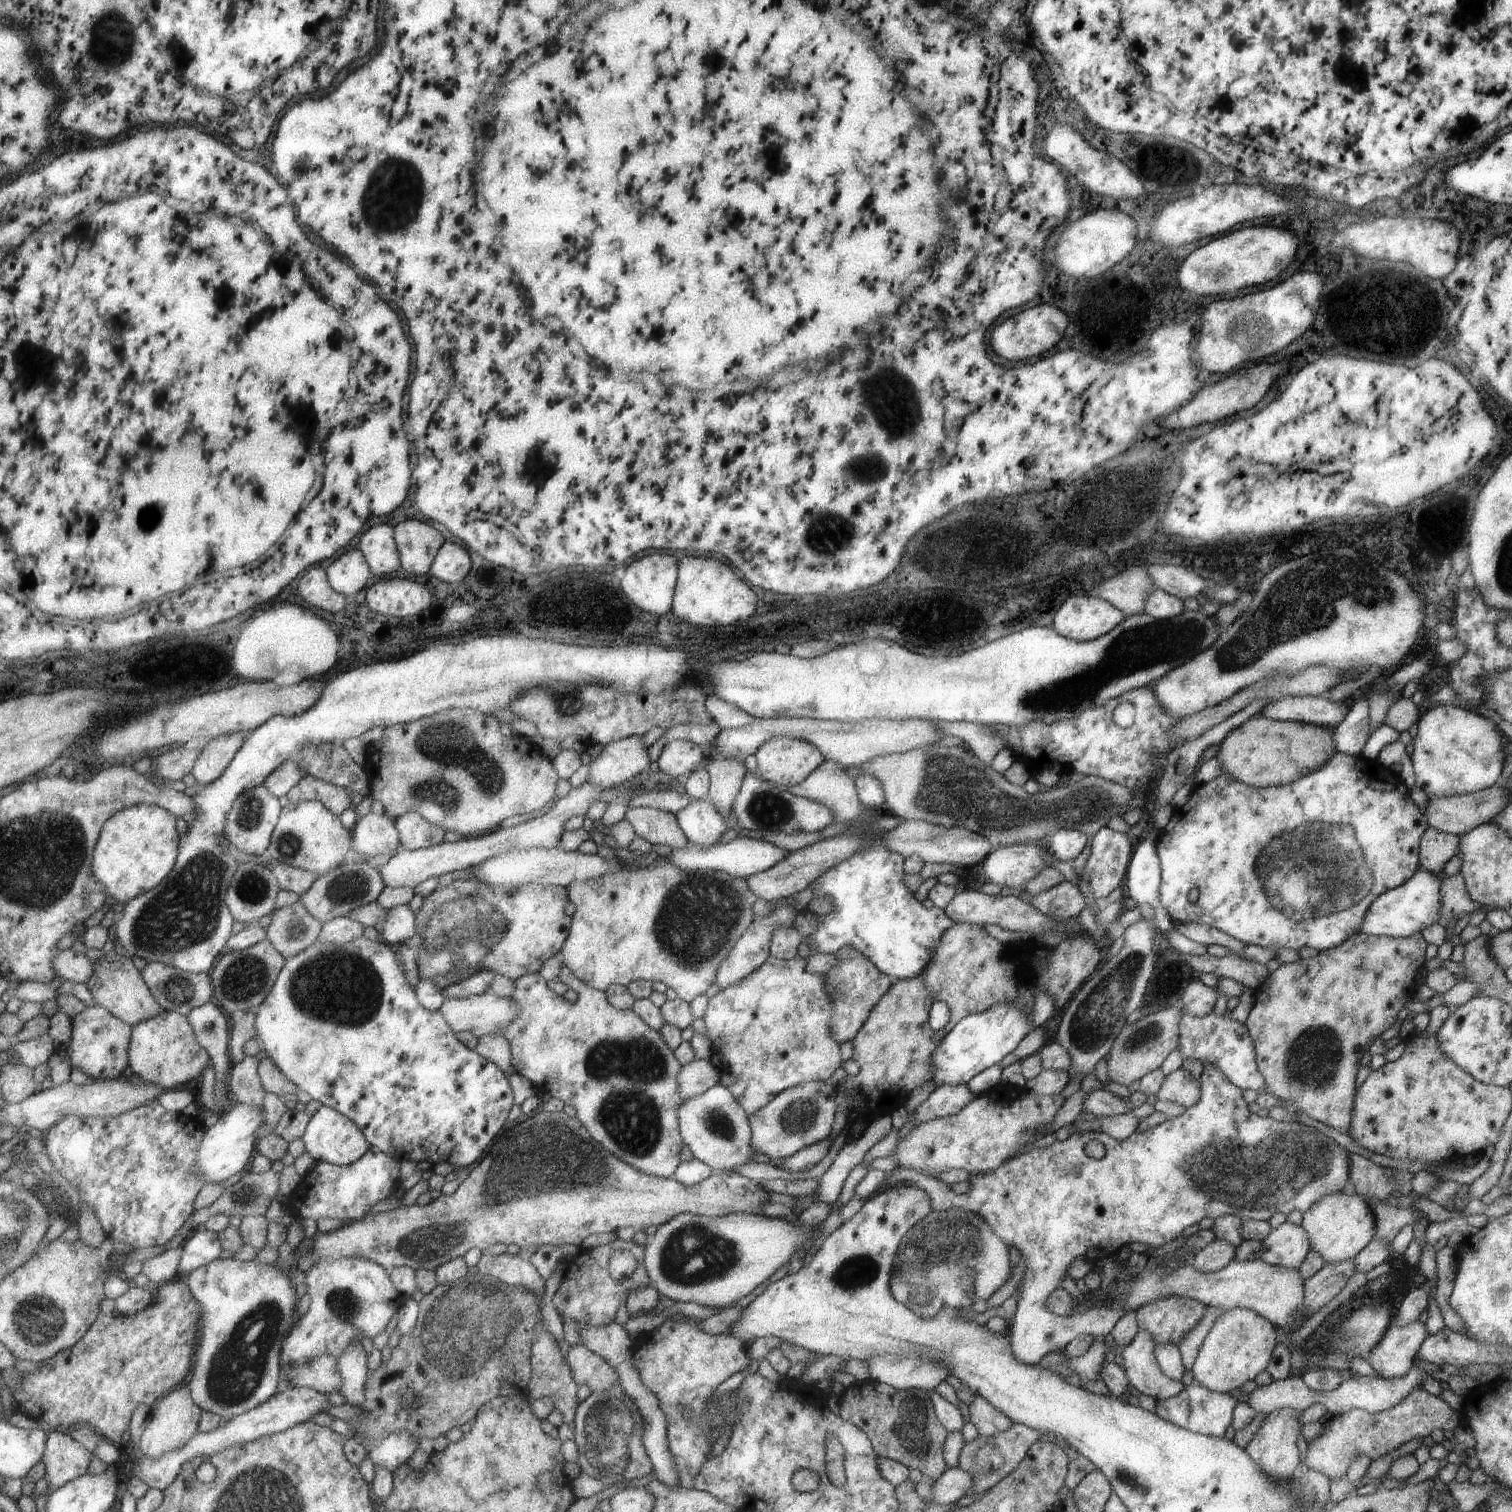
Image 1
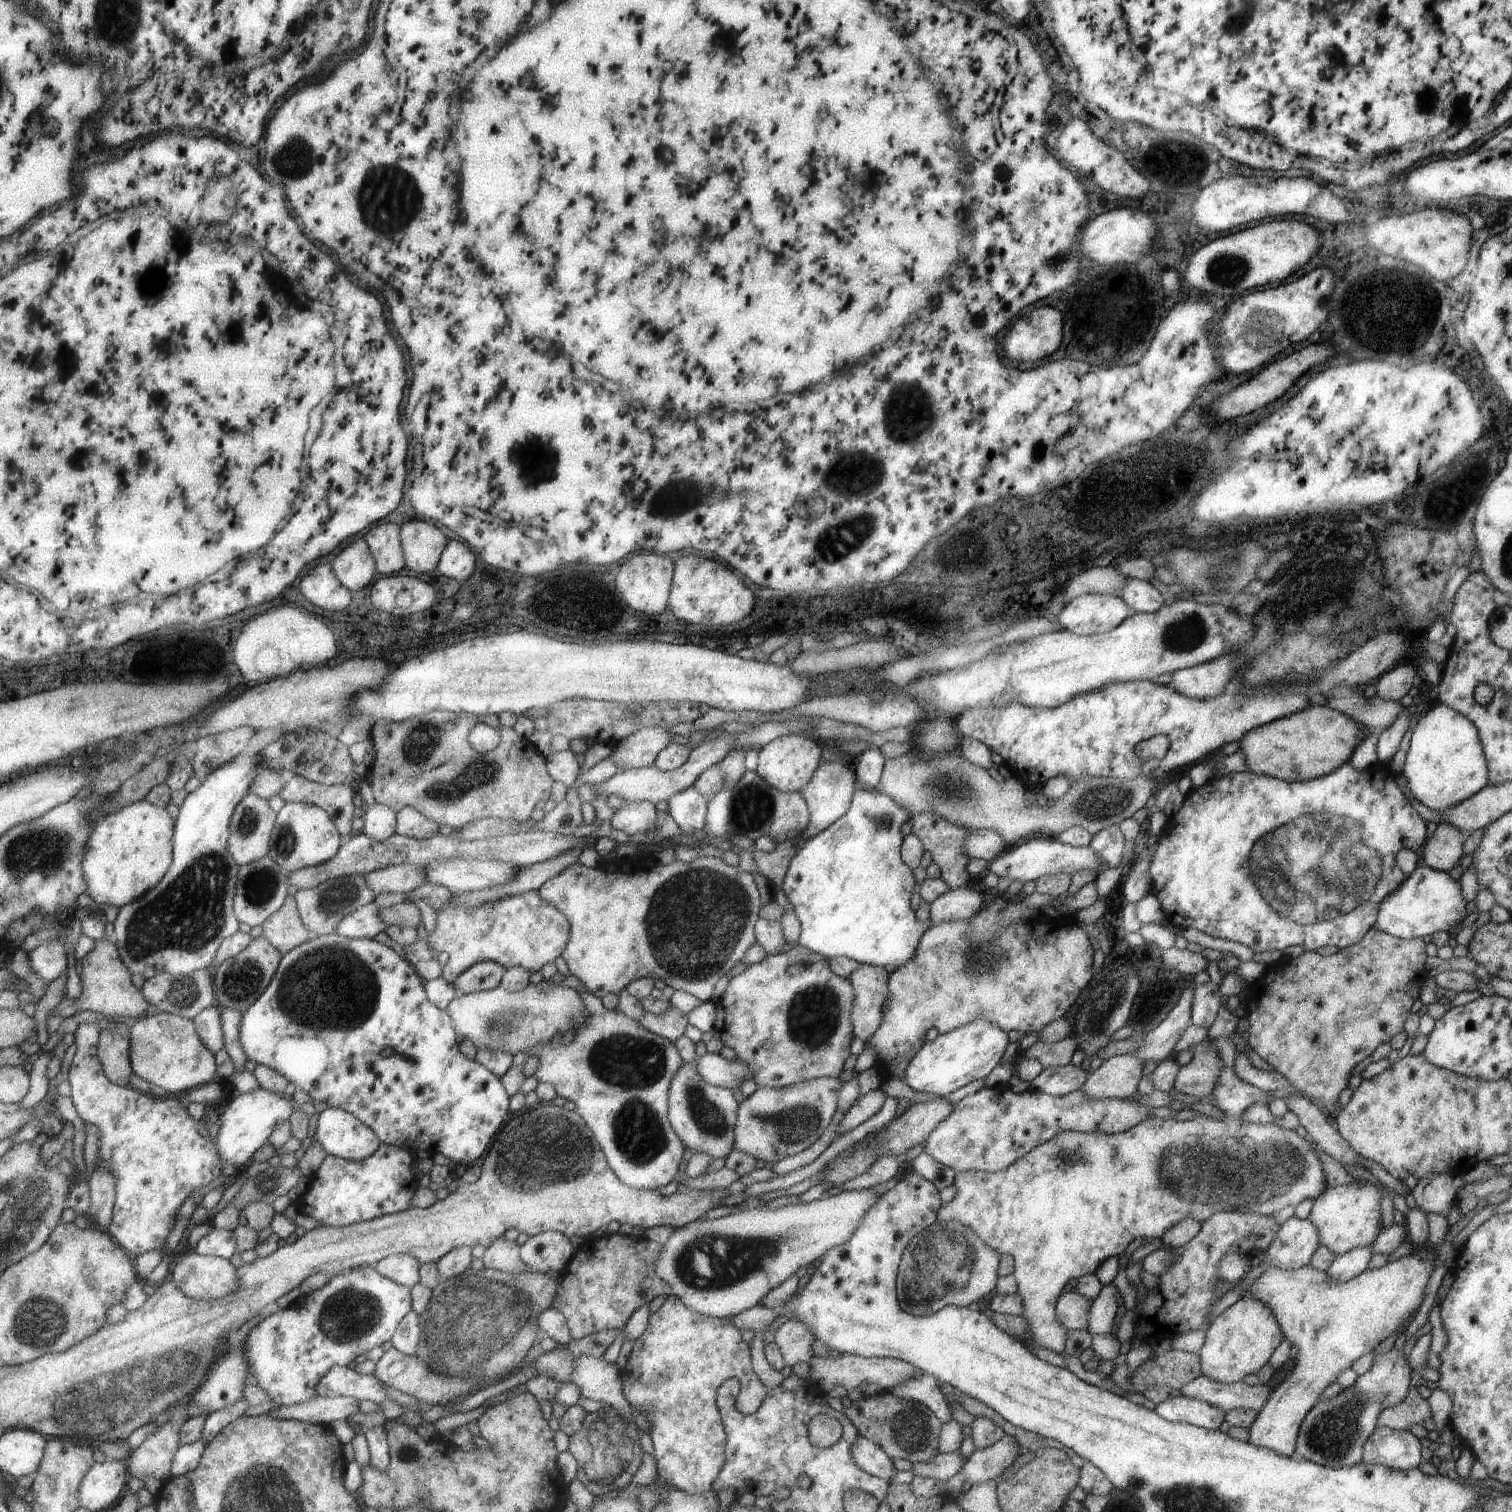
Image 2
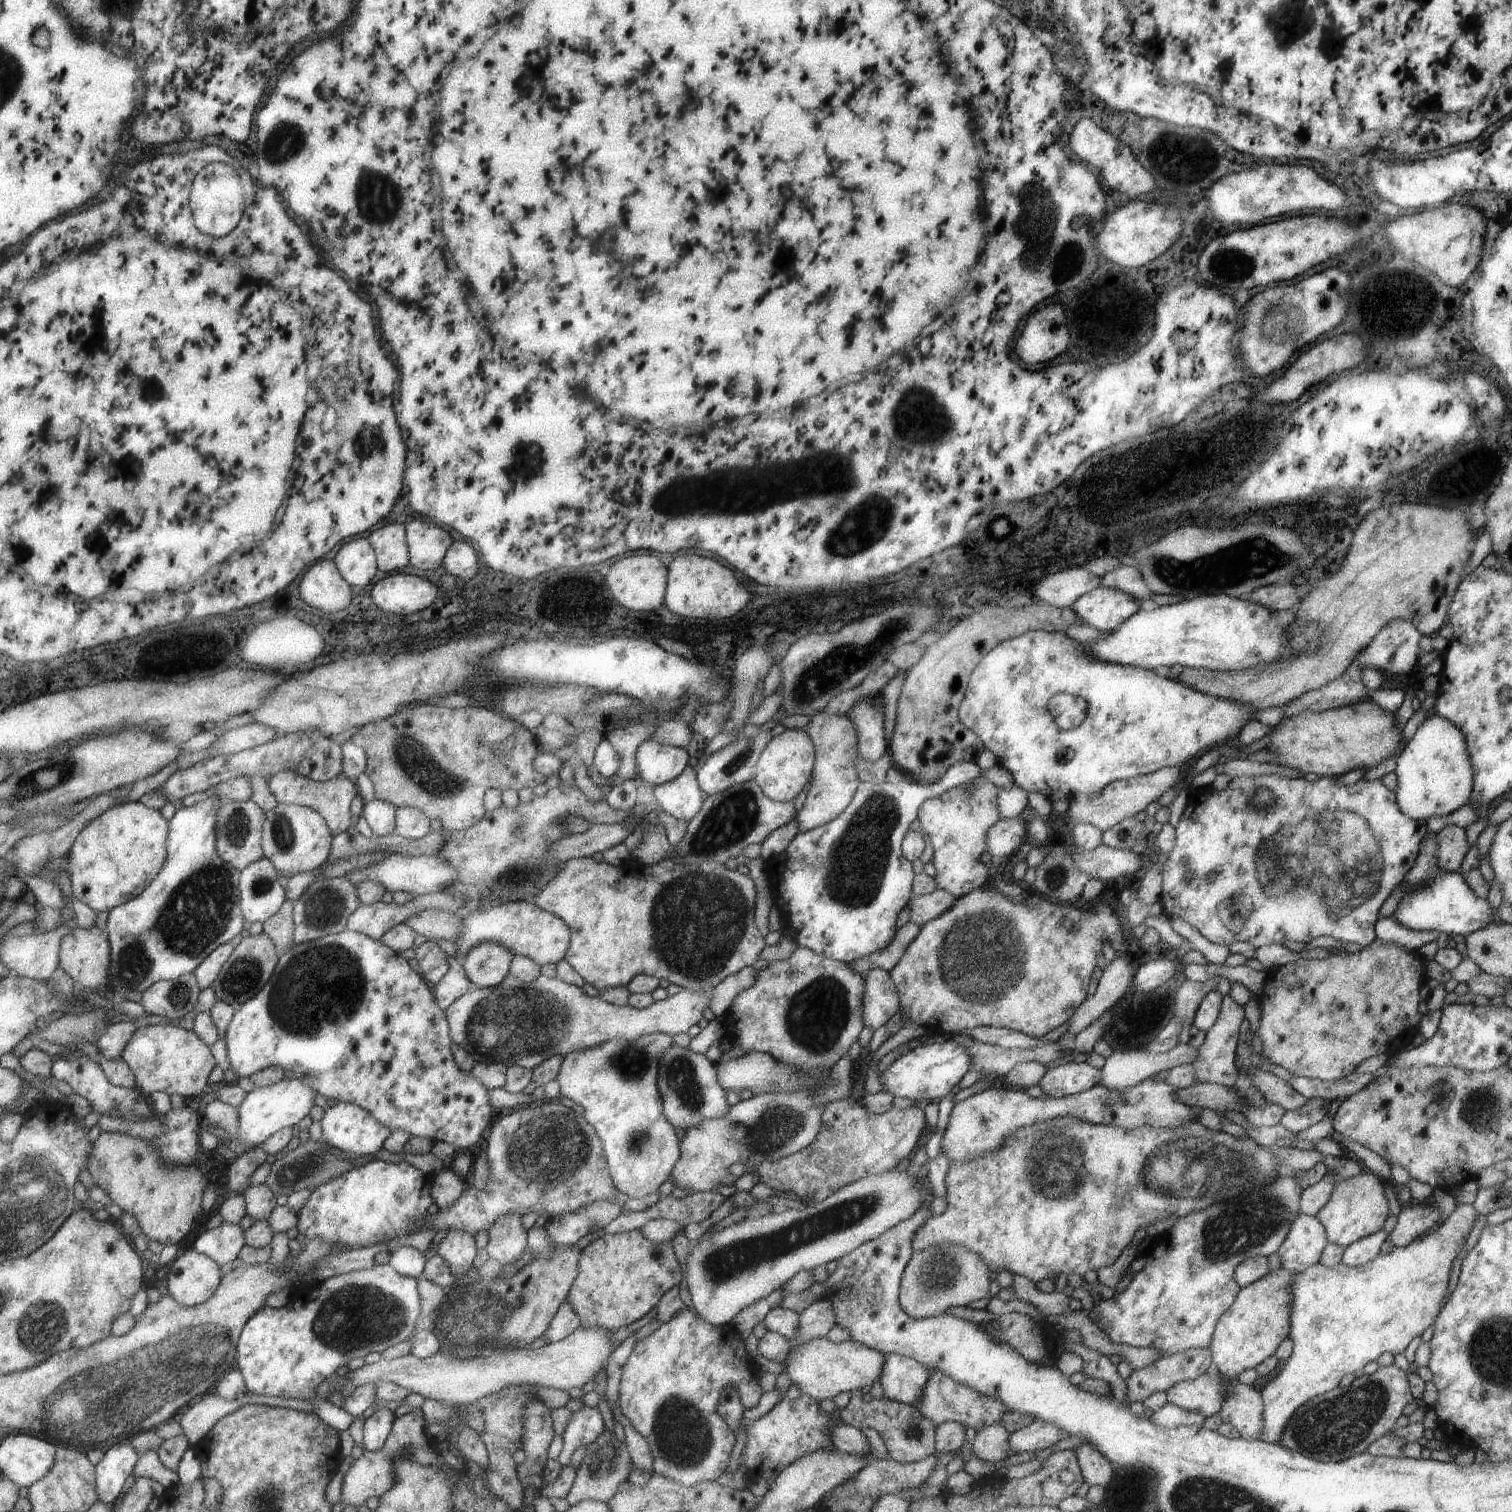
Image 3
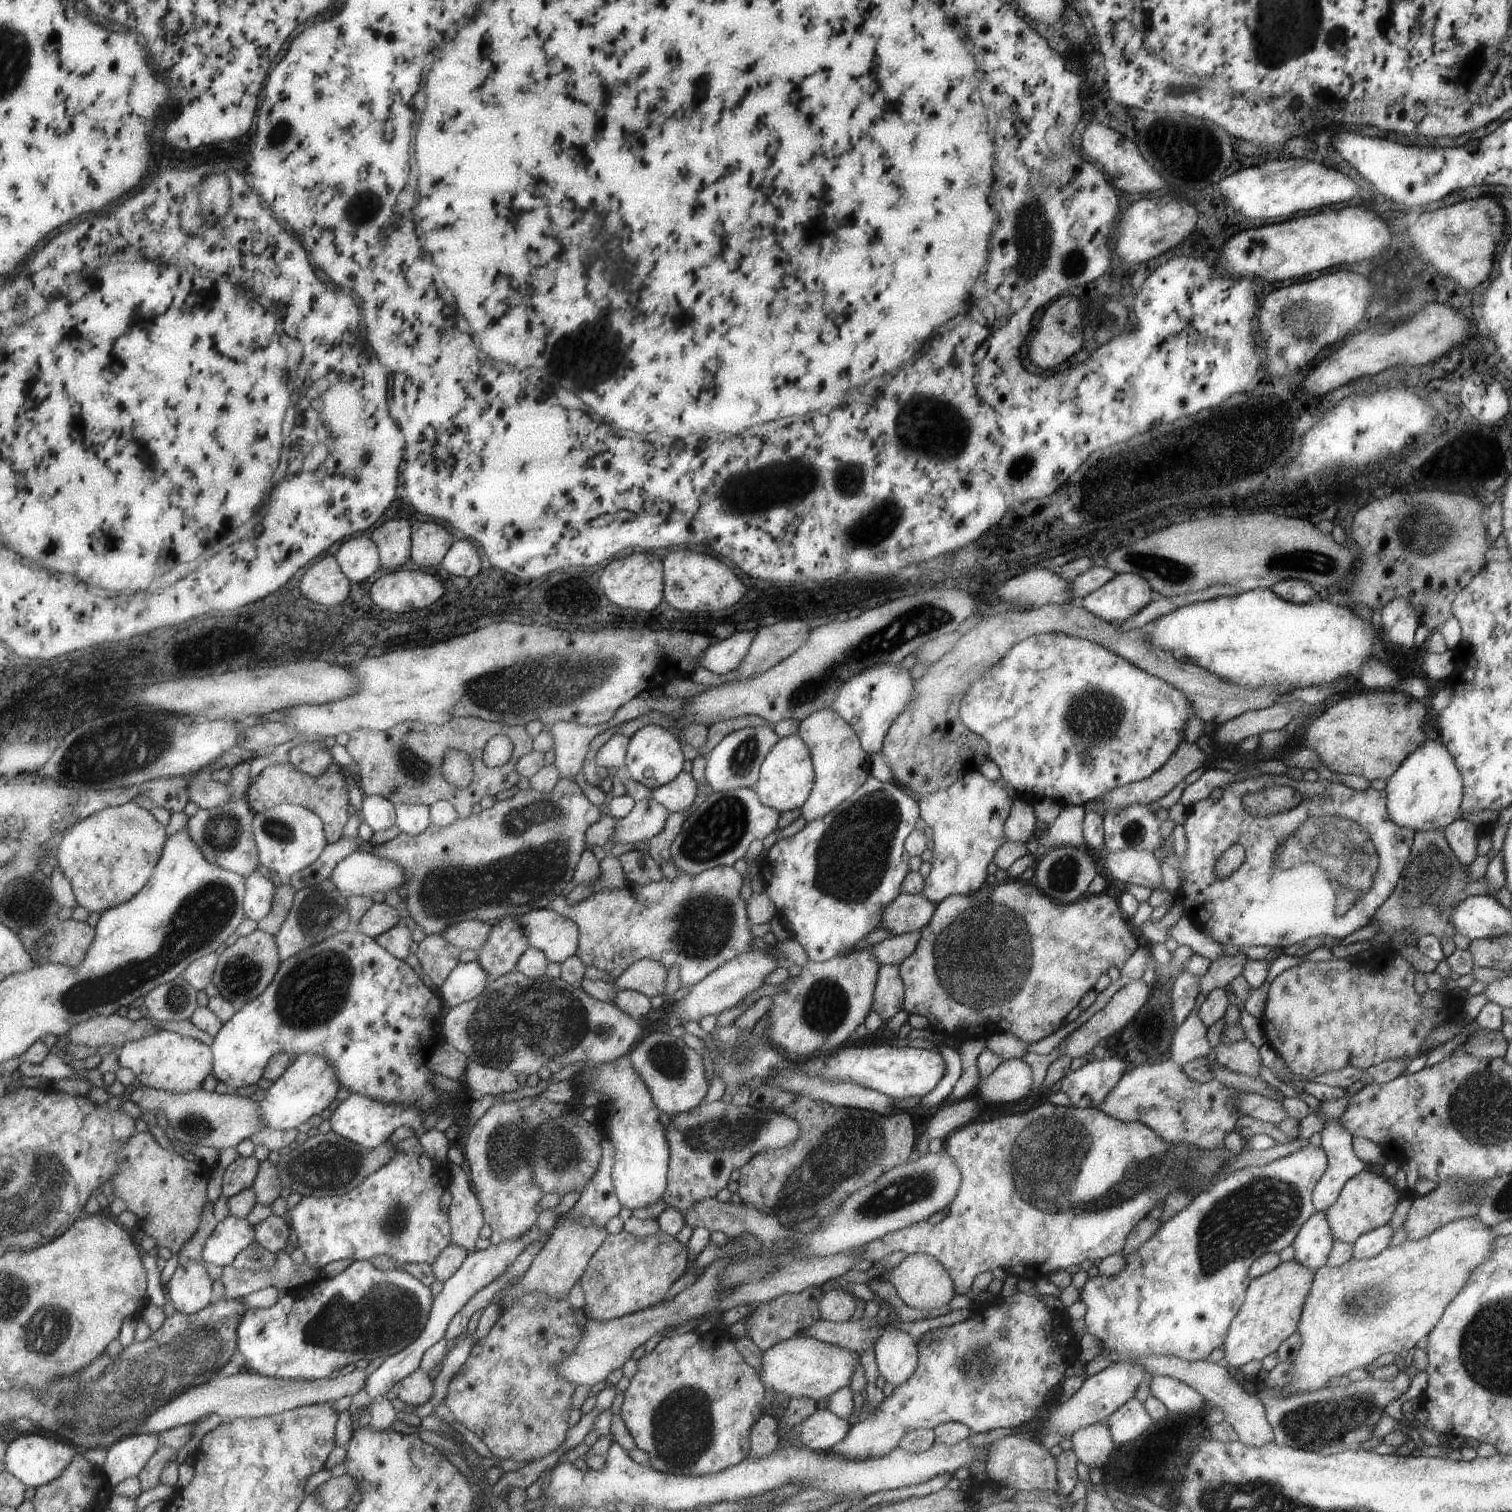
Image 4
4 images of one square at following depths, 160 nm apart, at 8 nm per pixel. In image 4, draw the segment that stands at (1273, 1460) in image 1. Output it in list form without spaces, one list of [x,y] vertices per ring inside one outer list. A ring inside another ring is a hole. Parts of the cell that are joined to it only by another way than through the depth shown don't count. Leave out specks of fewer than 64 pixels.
[[[1467,1217],[1448,1222],[1419,1240],[1406,1239],[1399,1245],[1387,1246],[1371,1258],[1351,1258],[1338,1267],[1320,1266],[1314,1272],[1297,1323],[1296,1331],[1302,1343],[1291,1362],[1291,1375],[1284,1387],[1270,1389],[1285,1394],[1321,1389],[1329,1380],[1333,1382],[1353,1368],[1365,1367],[1381,1354],[1391,1352],[1397,1356],[1401,1350],[1414,1348],[1421,1338],[1433,1330],[1445,1307],[1468,1281],[1472,1270],[1492,1253],[1496,1236],[1476,1217]]]

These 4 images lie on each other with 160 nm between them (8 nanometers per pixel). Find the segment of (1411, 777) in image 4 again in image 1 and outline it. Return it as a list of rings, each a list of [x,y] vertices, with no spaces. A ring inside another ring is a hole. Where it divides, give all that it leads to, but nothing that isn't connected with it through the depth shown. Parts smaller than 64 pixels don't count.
[[[1437,704],[1435,708],[1423,712],[1416,724],[1417,734],[1412,739],[1413,753],[1410,758],[1413,764],[1415,784],[1421,788],[1427,798],[1471,794],[1500,782],[1503,760],[1505,760],[1503,748],[1505,748],[1508,738],[1491,720],[1465,708],[1451,704]]]

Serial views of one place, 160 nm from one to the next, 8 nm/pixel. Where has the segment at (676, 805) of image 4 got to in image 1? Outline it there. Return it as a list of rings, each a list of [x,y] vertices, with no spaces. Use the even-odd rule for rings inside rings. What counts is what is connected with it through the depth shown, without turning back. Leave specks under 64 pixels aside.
[[[691,799],[683,810],[674,815],[683,835],[696,846],[715,845],[720,836],[729,830],[721,814],[705,800]]]

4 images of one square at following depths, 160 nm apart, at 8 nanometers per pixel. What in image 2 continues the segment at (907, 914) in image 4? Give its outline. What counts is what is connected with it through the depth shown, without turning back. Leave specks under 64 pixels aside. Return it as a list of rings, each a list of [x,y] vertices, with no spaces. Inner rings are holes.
[[[969,885],[948,889],[929,904],[928,920],[932,924],[942,921],[969,922],[981,910],[985,897],[984,893],[975,892]]]

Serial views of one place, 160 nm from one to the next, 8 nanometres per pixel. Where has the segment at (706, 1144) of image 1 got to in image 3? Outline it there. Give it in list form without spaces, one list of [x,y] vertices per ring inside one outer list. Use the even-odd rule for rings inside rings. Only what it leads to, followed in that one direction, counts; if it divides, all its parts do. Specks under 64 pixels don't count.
[[[671,1043],[668,1049],[661,1051],[657,1057],[656,1068],[656,1087],[662,1102],[662,1113],[672,1126],[688,1129],[697,1126],[698,1122],[704,1120],[705,1116],[709,1118],[720,1117],[726,1113],[730,1107],[725,1101],[725,1090],[719,1086],[716,1079],[716,1070],[714,1064],[709,1062],[704,1055],[694,1053],[688,1046],[680,1047],[678,1044]]]

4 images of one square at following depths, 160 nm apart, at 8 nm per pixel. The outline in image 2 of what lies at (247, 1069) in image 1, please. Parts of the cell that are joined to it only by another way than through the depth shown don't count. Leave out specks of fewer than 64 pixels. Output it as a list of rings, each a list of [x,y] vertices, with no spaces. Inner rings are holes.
[[[223,1009],[223,1031],[225,1032],[225,1047],[231,1058],[235,1062],[235,1072],[245,1070],[247,1062],[247,1052],[245,1046],[241,1044],[241,1026],[243,1026],[243,1012],[239,1010]]]

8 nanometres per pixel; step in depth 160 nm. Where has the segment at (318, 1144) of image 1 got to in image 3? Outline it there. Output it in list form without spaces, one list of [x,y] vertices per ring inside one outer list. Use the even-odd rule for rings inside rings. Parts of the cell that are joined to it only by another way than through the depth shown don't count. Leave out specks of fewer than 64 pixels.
[[[338,1101],[325,1110],[321,1120],[323,1139],[335,1148],[359,1156],[373,1155],[382,1148],[390,1128],[353,1103]]]

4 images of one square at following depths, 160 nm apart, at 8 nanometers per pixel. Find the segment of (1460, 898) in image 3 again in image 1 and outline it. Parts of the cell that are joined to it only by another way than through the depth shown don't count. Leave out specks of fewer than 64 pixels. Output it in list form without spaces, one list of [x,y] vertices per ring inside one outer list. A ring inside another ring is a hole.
[[[1418,869],[1407,882],[1402,883],[1396,888],[1387,890],[1383,894],[1379,894],[1373,902],[1369,904],[1363,920],[1361,920],[1361,928],[1359,933],[1375,936],[1385,936],[1392,938],[1407,938],[1419,930],[1427,928],[1429,924],[1437,923],[1439,920],[1439,884],[1440,880],[1424,869]]]

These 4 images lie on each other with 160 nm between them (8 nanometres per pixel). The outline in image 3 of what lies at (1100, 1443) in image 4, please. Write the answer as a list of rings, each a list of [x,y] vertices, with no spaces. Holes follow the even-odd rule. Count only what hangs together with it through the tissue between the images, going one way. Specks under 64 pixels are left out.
[[[1080,1443],[1074,1451],[1085,1484],[1107,1488],[1113,1474],[1113,1466],[1107,1458],[1091,1443]]]

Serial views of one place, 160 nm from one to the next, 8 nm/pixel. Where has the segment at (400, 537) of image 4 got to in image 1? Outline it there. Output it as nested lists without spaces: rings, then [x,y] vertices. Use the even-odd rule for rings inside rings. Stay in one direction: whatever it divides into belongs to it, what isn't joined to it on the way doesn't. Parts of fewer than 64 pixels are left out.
[[[379,524],[363,531],[359,538],[358,548],[375,576],[385,576],[400,566],[393,531],[387,524]]]

